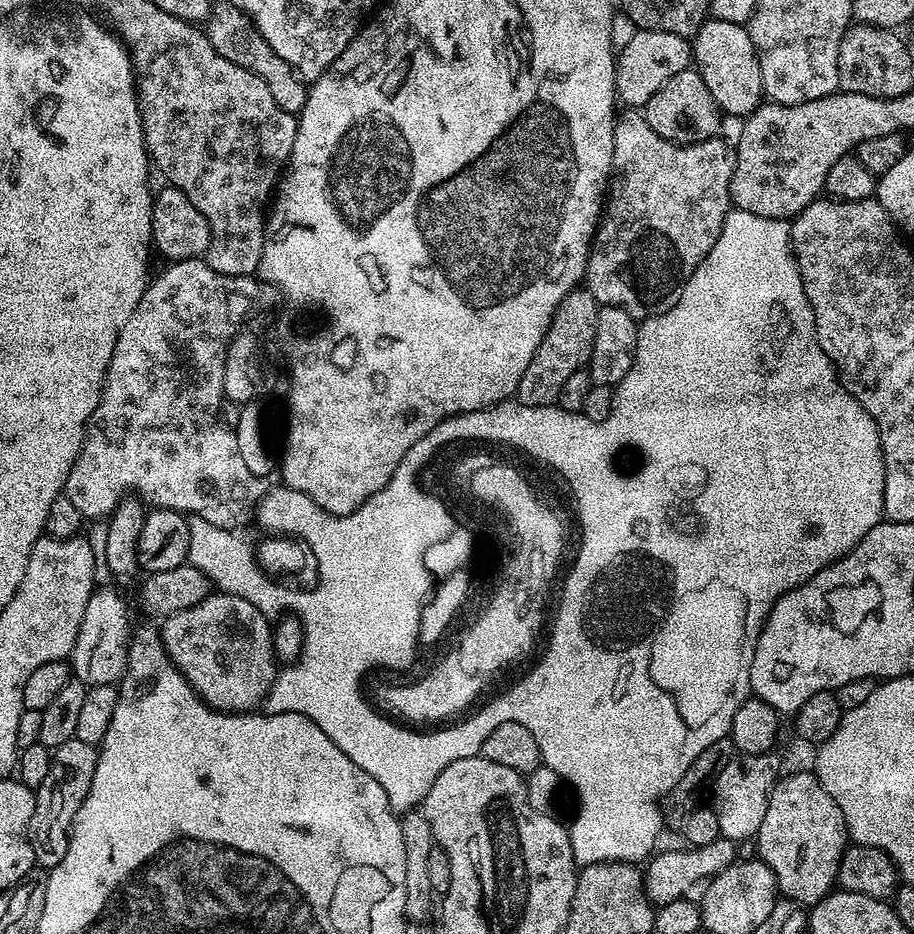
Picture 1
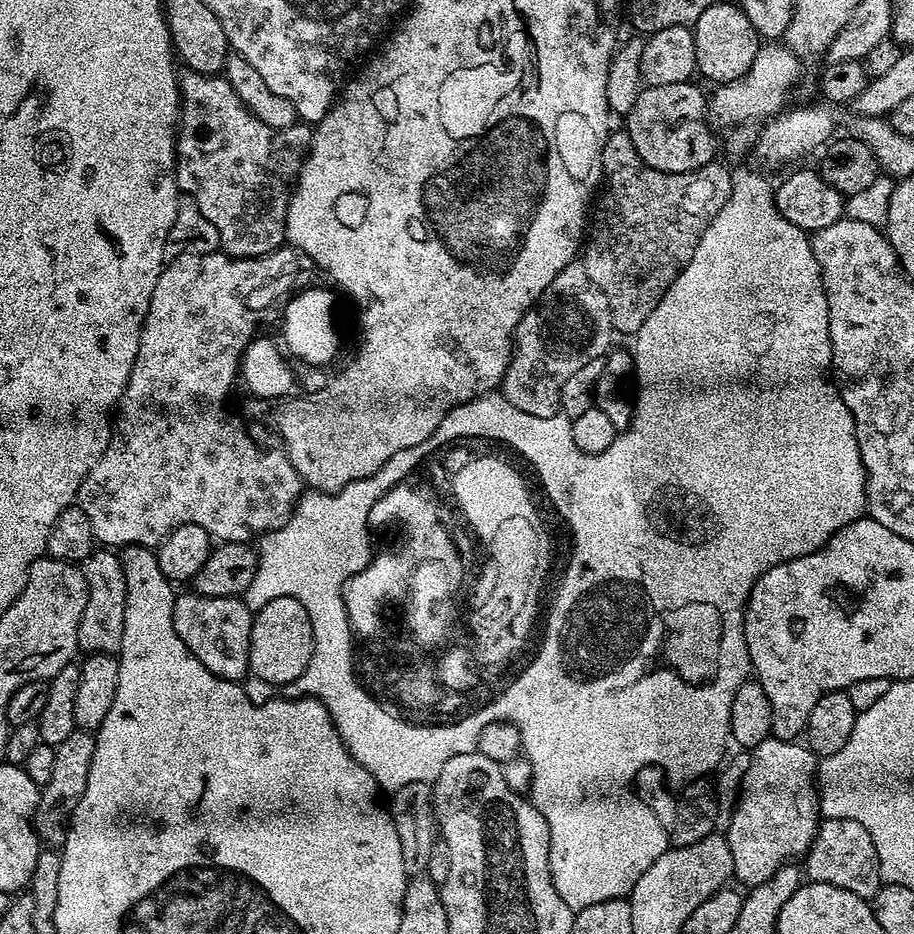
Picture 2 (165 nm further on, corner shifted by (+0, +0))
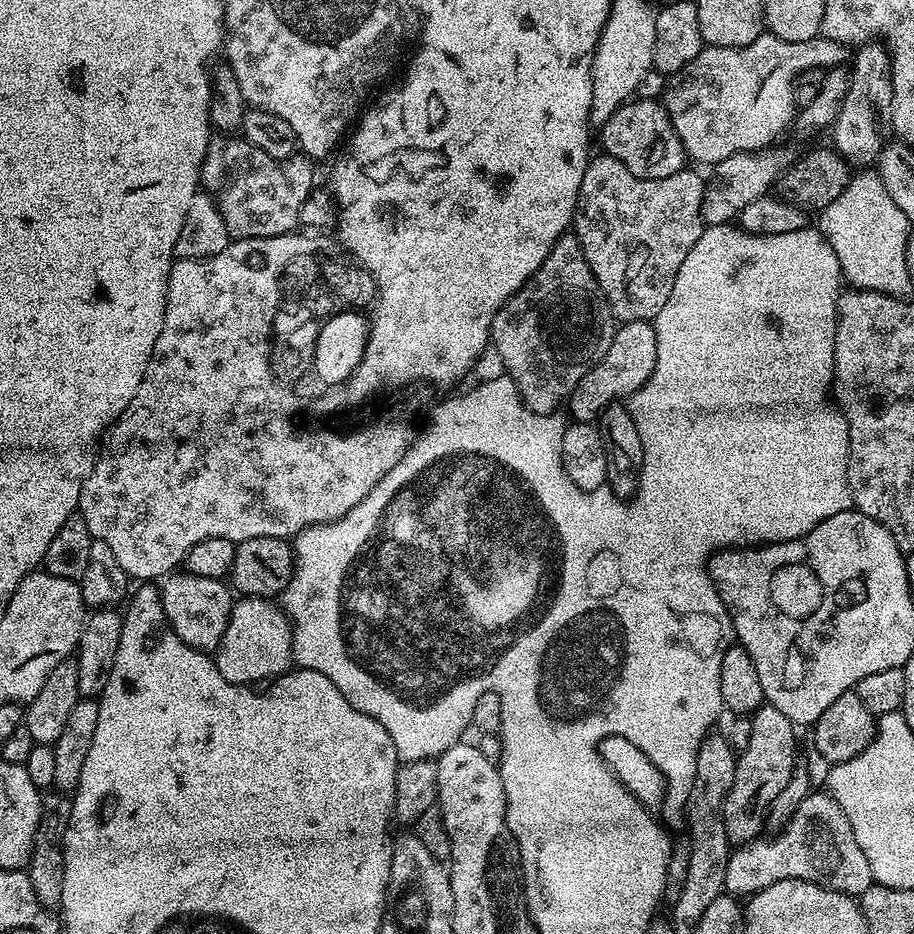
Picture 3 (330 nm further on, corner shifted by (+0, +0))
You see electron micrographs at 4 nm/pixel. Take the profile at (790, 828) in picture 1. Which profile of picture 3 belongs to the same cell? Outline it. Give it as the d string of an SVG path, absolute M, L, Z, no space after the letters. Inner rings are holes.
M765 706L759 708L751 717L752 729L748 732L748 741L744 752L739 753L734 774L734 786L724 803L724 825L729 841L737 845L757 839L764 828L764 819L770 816L774 798L790 781L792 769L798 764L796 759L796 732L792 720L782 714L782 710Z

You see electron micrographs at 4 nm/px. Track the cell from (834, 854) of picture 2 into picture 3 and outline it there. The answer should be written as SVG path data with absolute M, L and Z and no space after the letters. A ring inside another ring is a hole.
M809 794L800 805L792 819L780 828L781 832L773 840L757 838L739 845L729 855L726 874L724 875L724 892L728 894L755 894L761 892L779 880L808 880L811 884L820 884L846 896L859 898L873 884L870 862L866 854L862 854L862 846L858 846L858 838L854 838L854 830L848 821L848 815L842 811L836 801L827 794Z

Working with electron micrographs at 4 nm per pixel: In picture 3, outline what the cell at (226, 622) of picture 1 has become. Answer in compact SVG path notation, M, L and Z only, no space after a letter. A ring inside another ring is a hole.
M180 570L169 575L159 585L159 590L160 601L171 631L176 632L182 642L201 650L219 648L234 603L234 593L224 580L202 578L190 574L187 570Z

